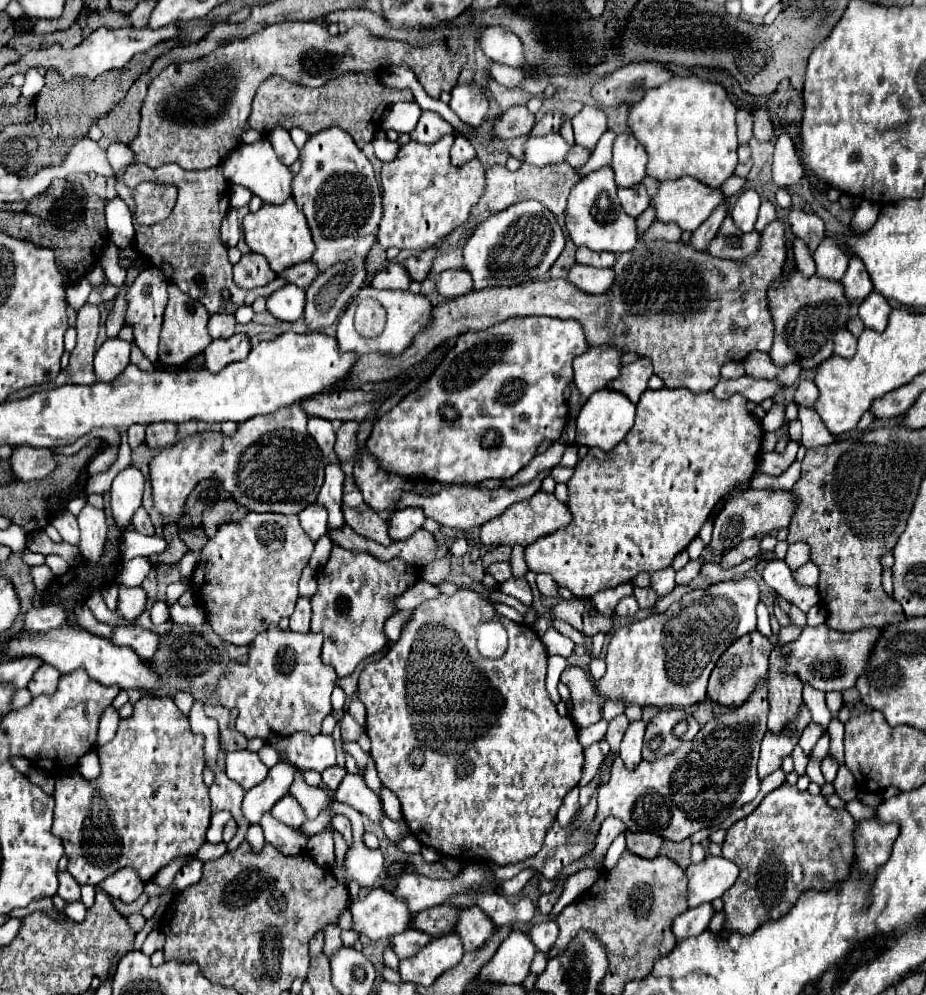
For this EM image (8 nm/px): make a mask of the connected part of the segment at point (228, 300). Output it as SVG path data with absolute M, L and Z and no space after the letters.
M145 165L127 167L127 171L117 177L115 191L131 211L133 211L131 189L143 181L153 181L163 187L173 185L177 189L177 203L165 221L159 221L149 227L135 223L133 247L145 263L161 269L171 283L175 283L193 299L201 301L209 313L235 313L239 307L251 305L257 297L269 297L275 289L285 285L283 279L275 279L265 287L243 291L233 283L227 247L219 239L219 225L229 209L231 187L223 177L221 165L211 167L207 171L187 171L179 165L161 165L157 169Z

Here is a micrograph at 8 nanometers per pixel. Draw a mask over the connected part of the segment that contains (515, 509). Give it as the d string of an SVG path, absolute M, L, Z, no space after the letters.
M537 491L531 499L513 503L511 507L505 509L505 513L501 517L487 521L481 527L481 543L483 545L507 545L507 547L523 545L523 547L527 547L527 545L535 543L535 539L539 539L543 535L551 535L571 523L573 523L573 517L567 511L565 503L557 501L557 497L553 493Z

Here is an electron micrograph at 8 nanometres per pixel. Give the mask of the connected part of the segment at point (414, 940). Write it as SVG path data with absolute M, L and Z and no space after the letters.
M407 929L405 933L399 933L399 935L391 937L391 949L395 951L395 955L399 959L407 959L407 957L413 957L429 941L431 941L431 937L427 933L415 931L415 929Z

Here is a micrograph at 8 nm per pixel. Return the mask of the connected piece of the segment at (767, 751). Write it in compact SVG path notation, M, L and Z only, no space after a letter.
M805 703L799 707L799 715L787 723L787 731L781 731L781 735L773 735L767 731L761 743L761 757L759 757L759 777L767 777L773 771L777 771L787 755L791 755L793 747L799 743L799 737L803 729L811 723L811 711Z

